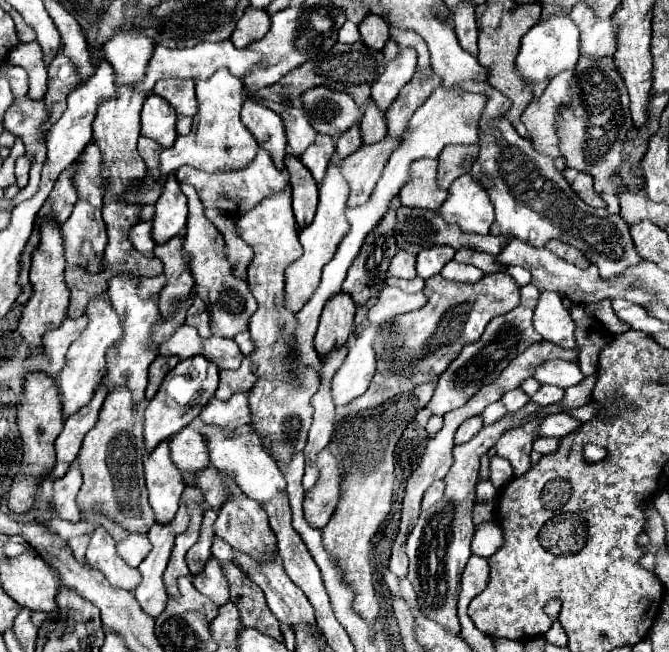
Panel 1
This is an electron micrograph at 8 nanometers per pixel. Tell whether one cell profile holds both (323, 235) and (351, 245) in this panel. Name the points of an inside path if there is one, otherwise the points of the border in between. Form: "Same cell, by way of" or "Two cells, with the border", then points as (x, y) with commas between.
Two cells, with the border (321, 277), (325, 265), (328, 265), (329, 261), (333, 260), (337, 247), (349, 234), (349, 220), (345, 215), (346, 208), (348, 207)

